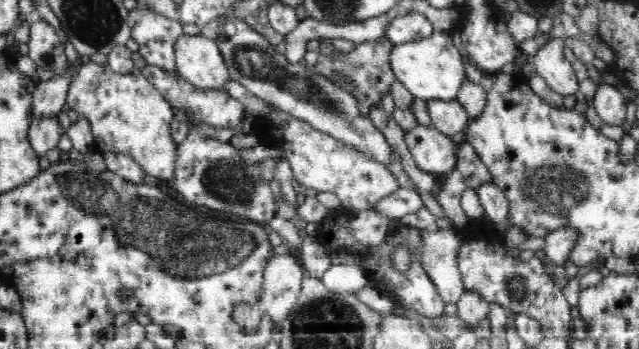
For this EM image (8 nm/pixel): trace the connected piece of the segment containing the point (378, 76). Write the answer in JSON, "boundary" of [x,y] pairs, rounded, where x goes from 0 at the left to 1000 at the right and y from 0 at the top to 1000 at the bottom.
{"boundary":[[[601,109],[556,126],[554,140],[545,152],[520,152],[518,158],[501,155],[493,203],[526,246],[549,264],[562,298],[562,324],[573,338],[579,332],[579,309],[598,304],[598,275],[610,269],[610,246],[621,229],[610,189],[610,155],[617,126]]]}

